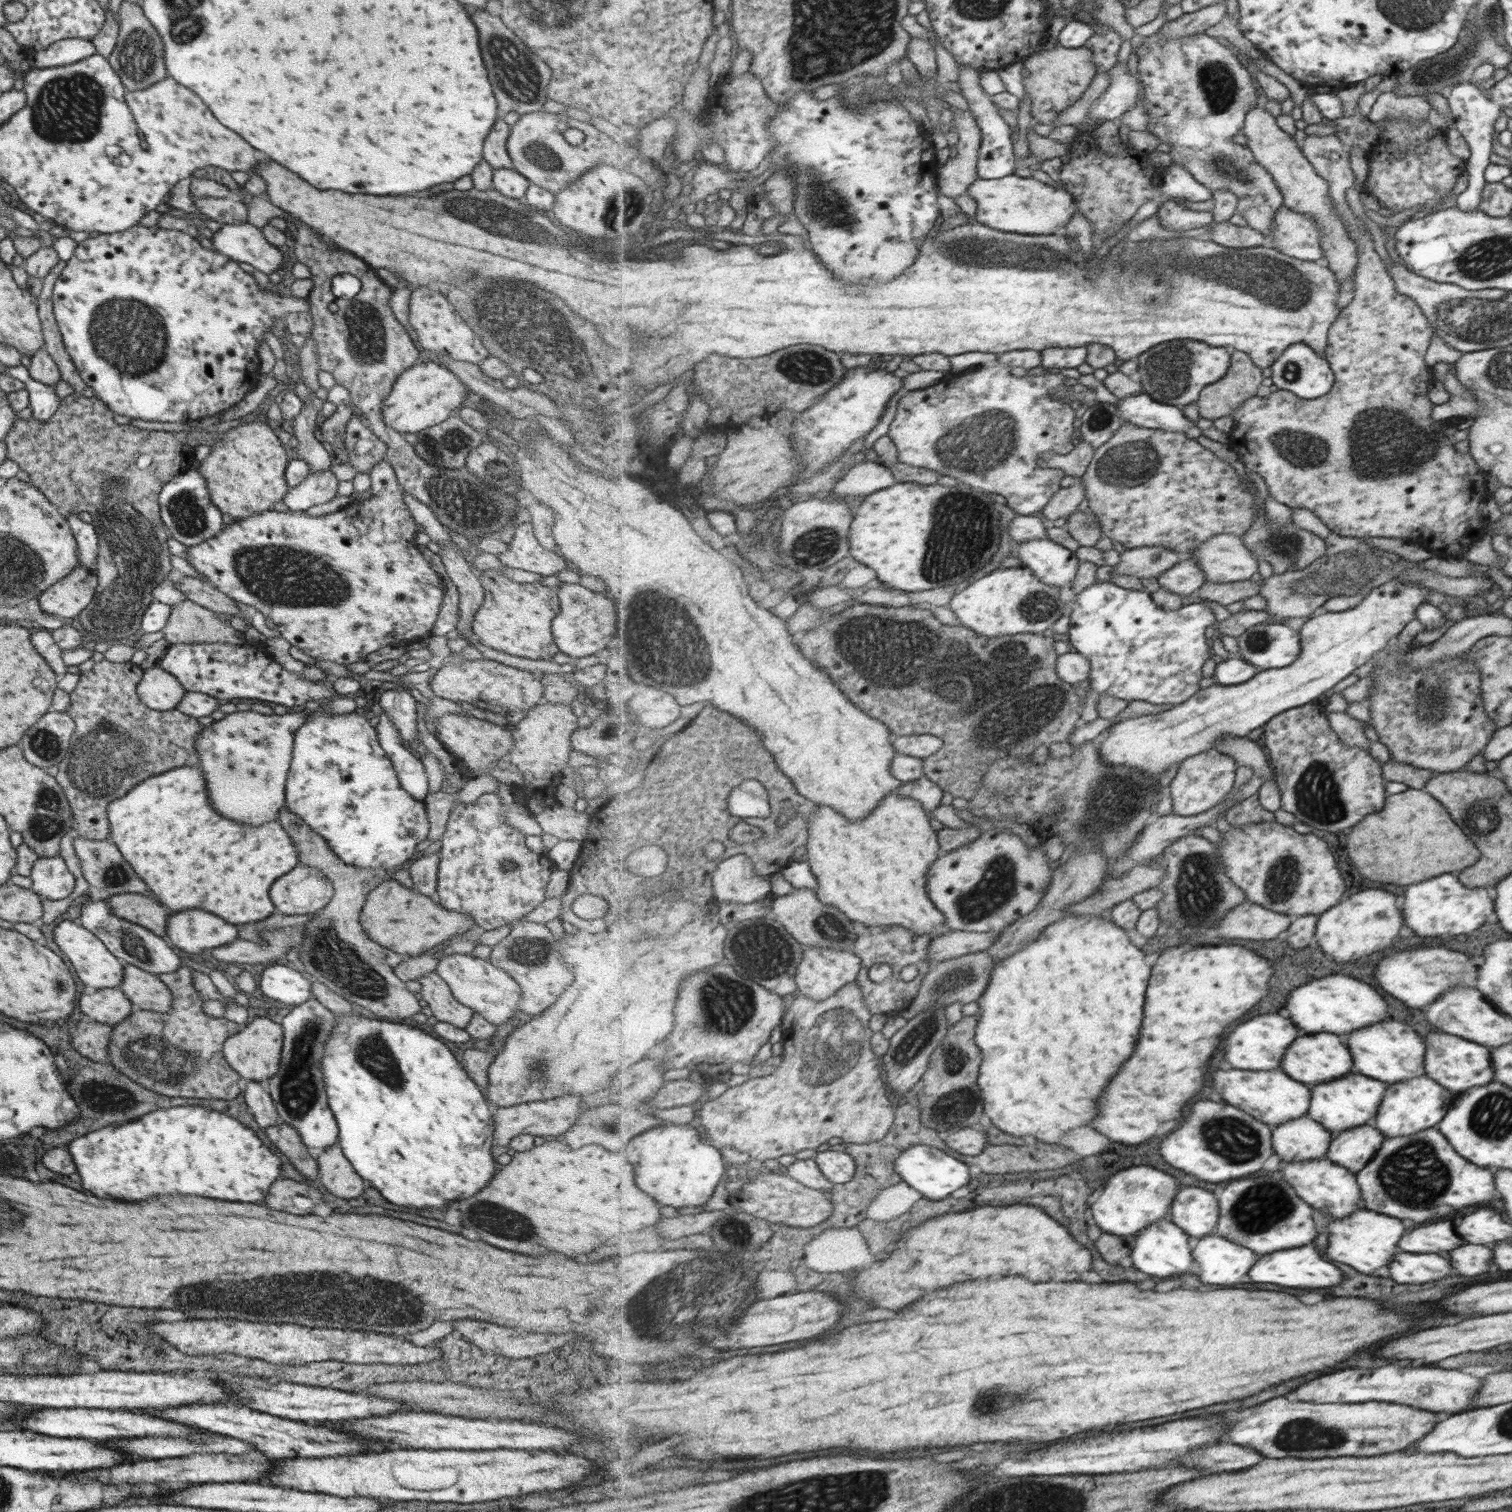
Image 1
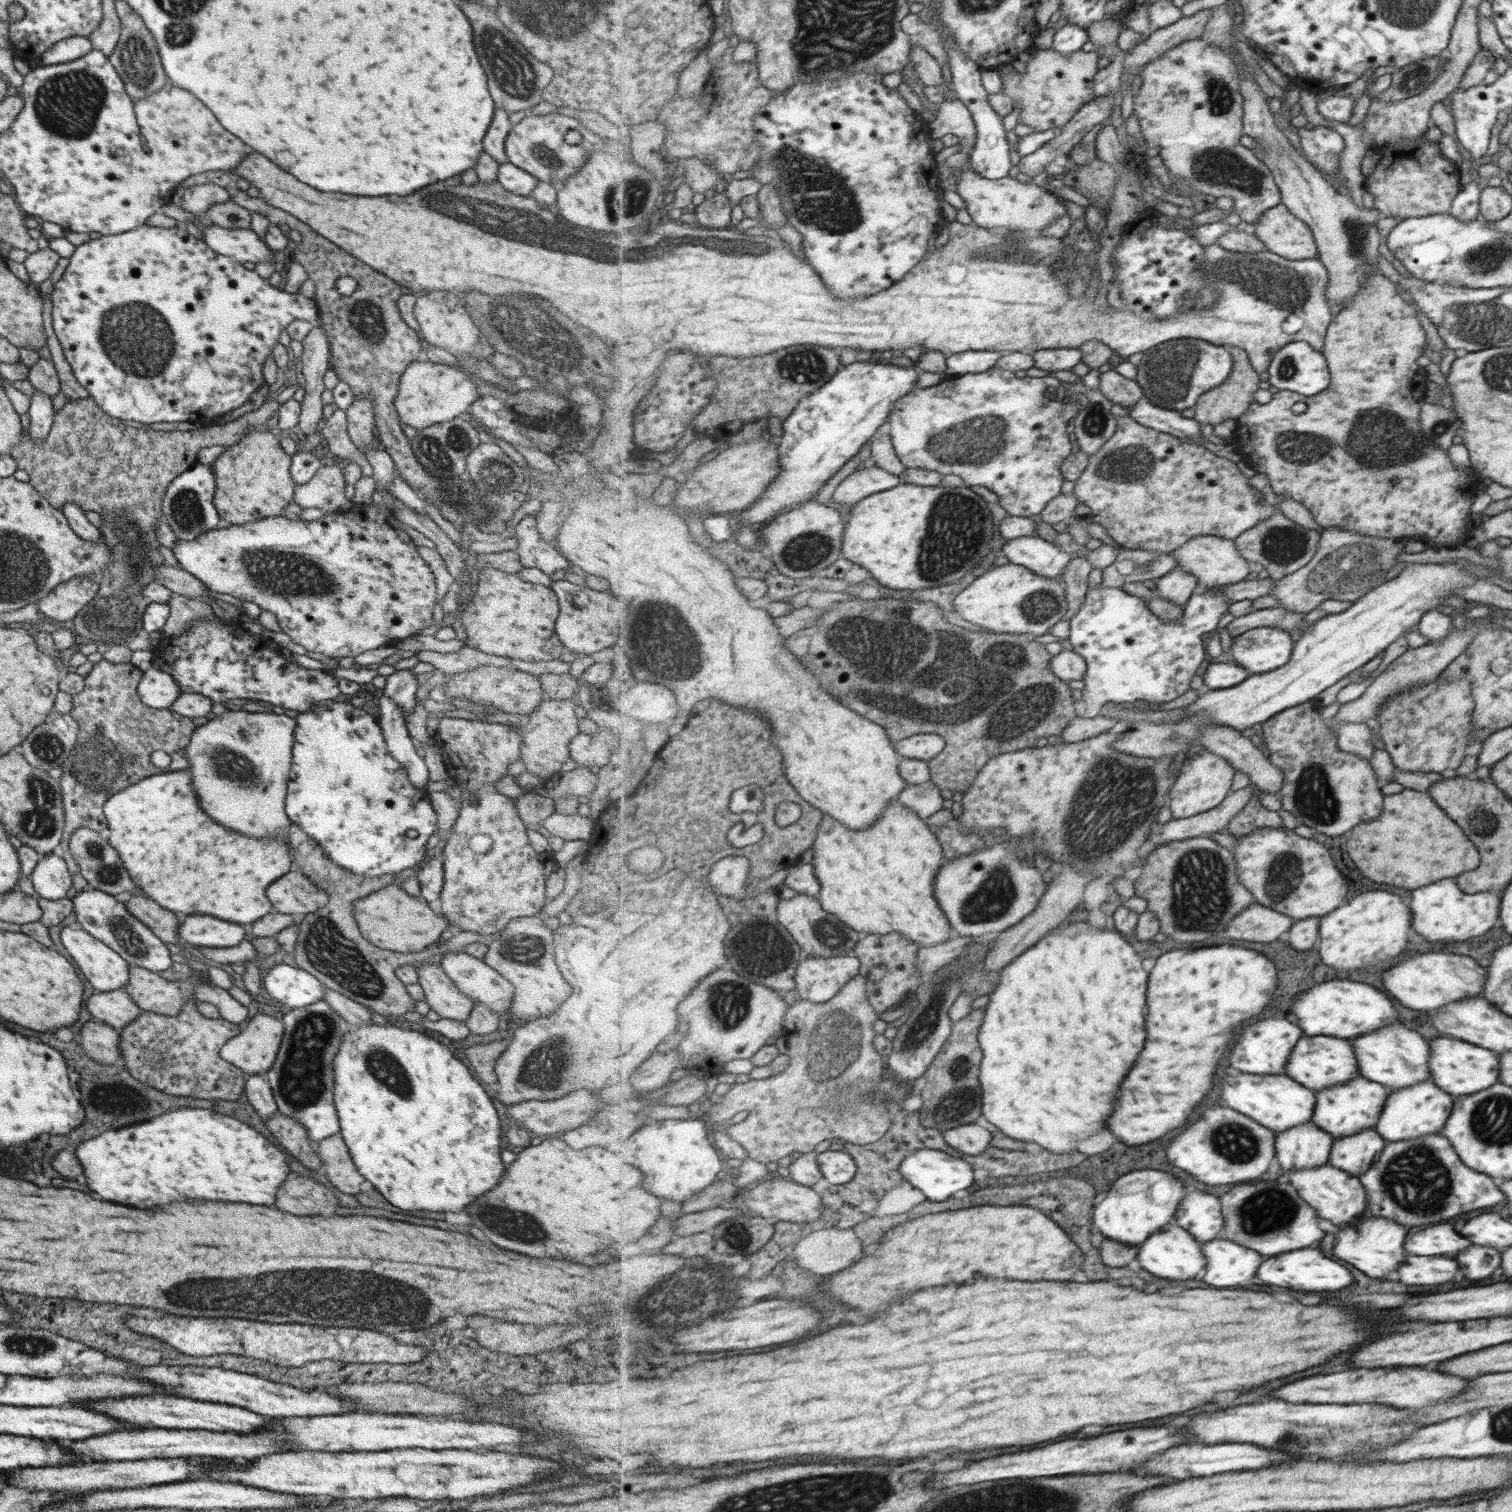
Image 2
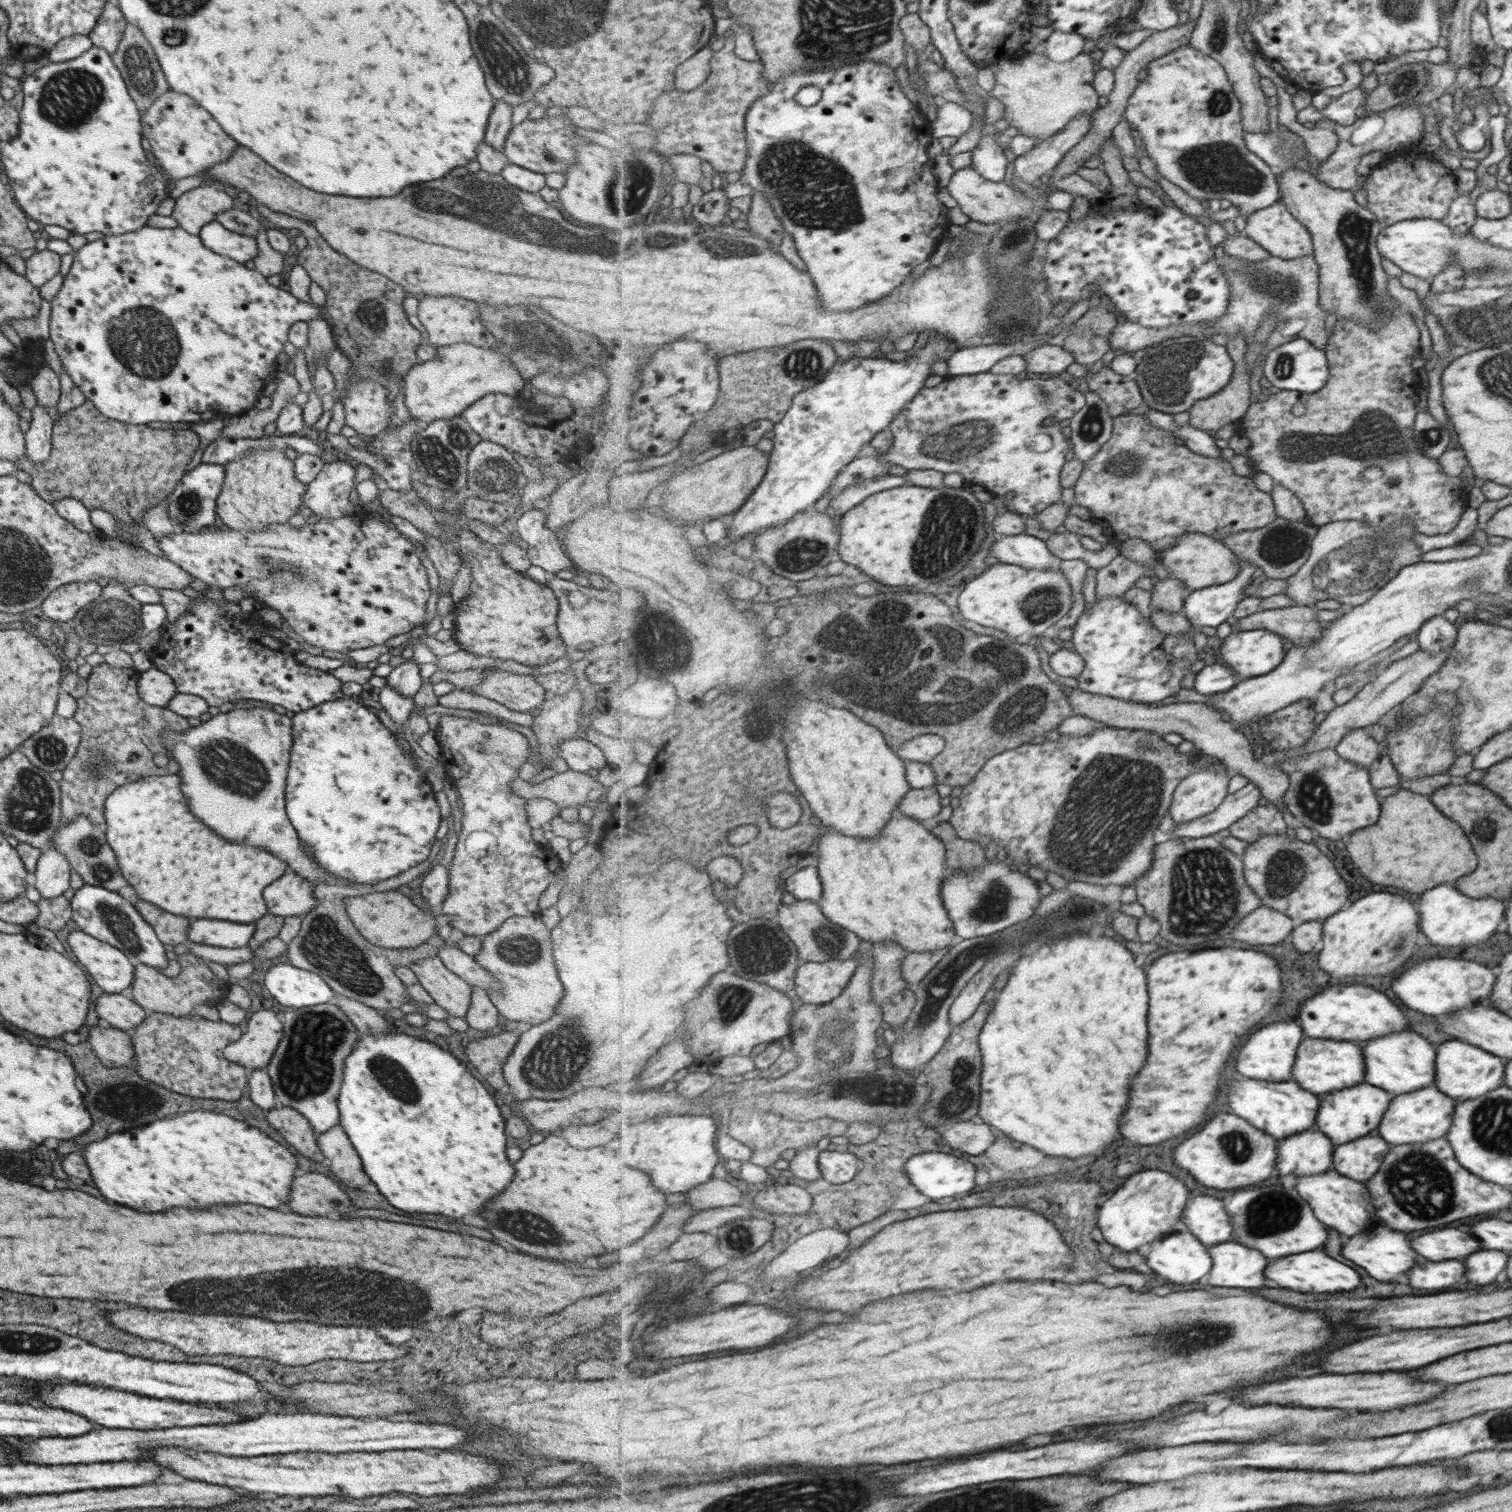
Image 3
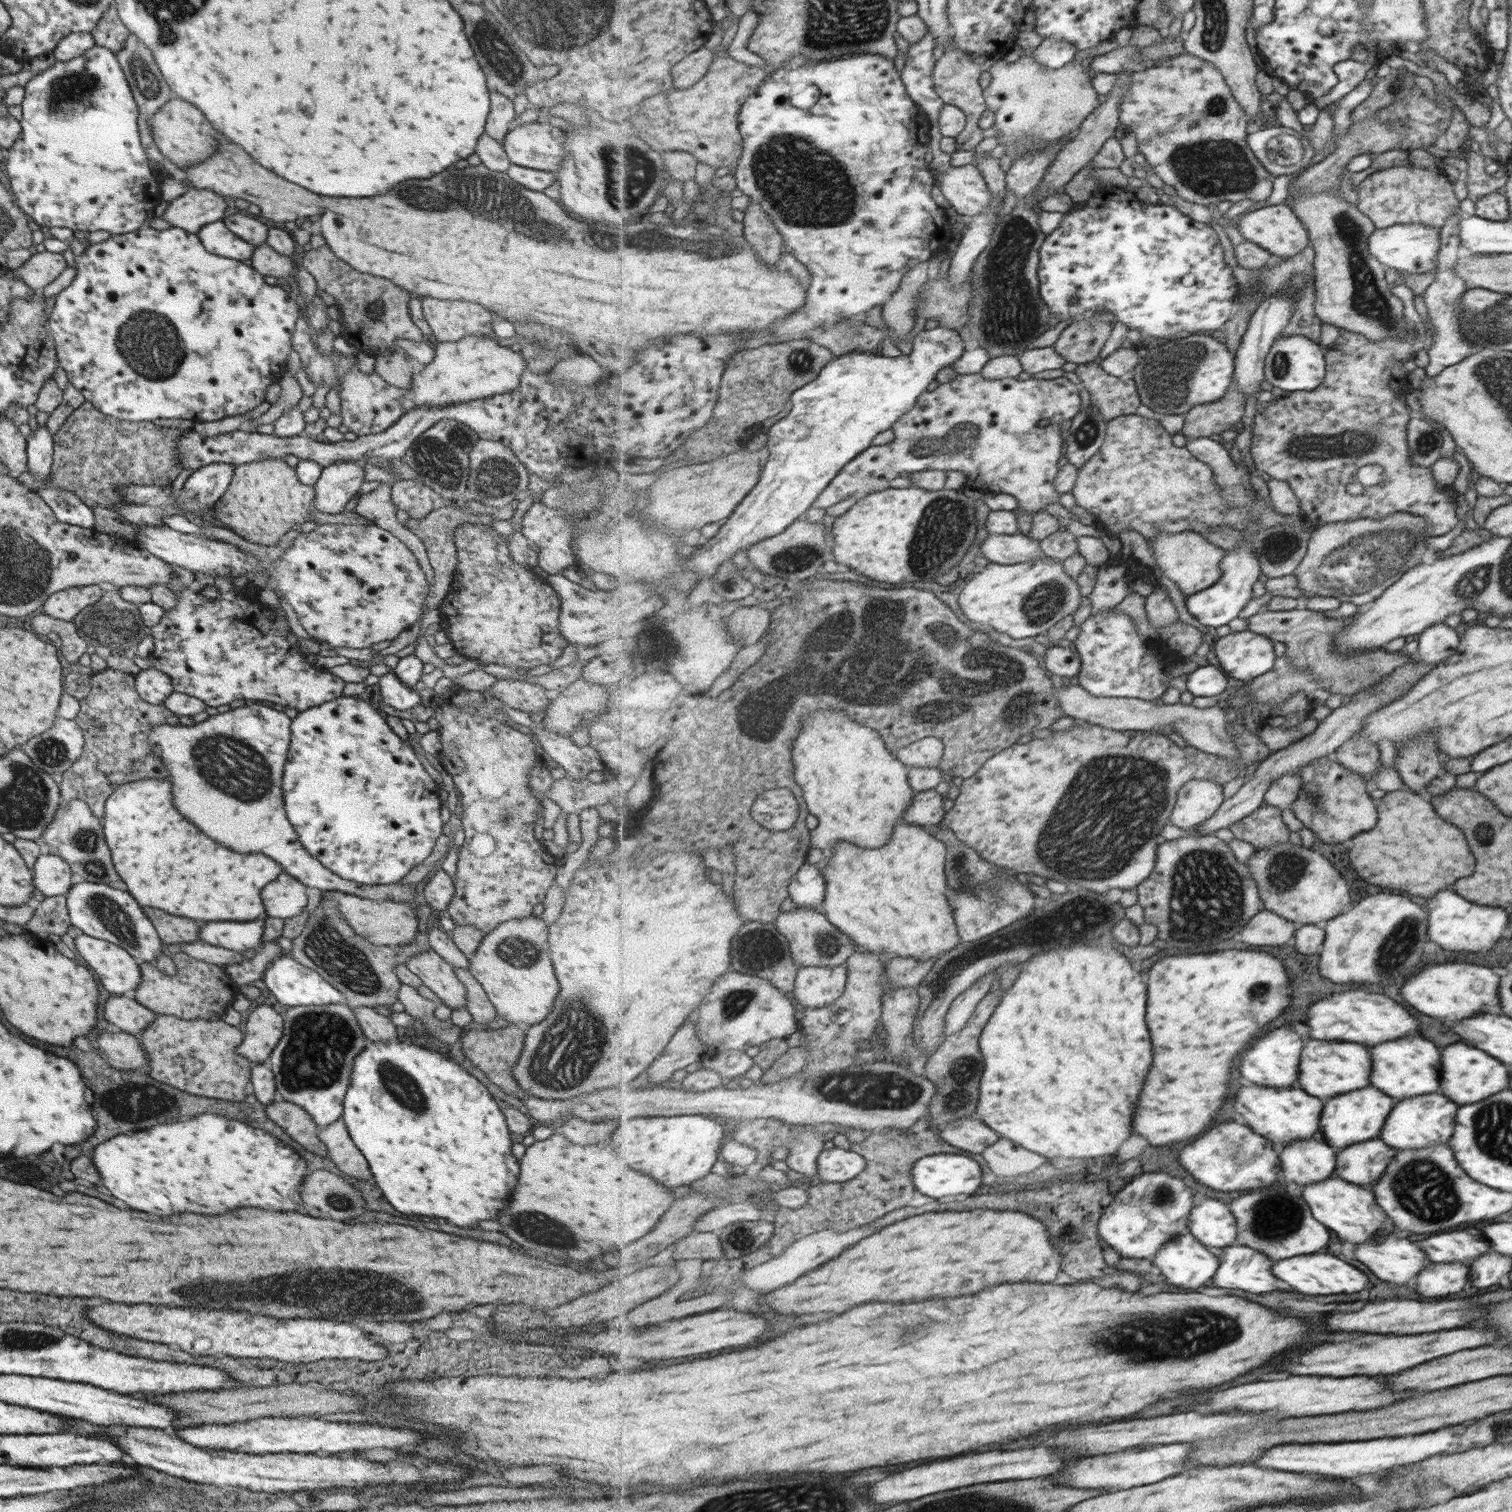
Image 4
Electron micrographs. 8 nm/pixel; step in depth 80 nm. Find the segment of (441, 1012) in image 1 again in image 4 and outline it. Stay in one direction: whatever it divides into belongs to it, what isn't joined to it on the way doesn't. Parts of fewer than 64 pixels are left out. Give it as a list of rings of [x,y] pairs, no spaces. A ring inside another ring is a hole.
[[[433,949],[419,951],[403,963],[423,985],[438,996],[438,1002],[451,1010],[465,1008],[463,985],[457,981],[452,964],[441,958]]]

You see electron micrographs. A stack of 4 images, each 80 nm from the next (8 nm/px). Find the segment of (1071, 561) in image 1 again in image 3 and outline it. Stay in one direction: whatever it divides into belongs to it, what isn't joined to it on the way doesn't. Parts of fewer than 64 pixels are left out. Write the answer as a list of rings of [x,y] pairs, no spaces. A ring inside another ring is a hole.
[[[1026,533],[997,535],[991,552],[999,563],[1016,564],[1028,569],[1059,570],[1063,562],[1049,552],[1045,541]]]

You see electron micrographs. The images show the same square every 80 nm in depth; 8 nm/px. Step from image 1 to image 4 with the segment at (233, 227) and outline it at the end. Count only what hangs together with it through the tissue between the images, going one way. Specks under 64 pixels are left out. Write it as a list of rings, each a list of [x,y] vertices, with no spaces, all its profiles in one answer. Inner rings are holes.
[[[222,222],[204,224],[197,232],[200,245],[215,256],[243,261],[251,256],[254,247],[237,238]]]

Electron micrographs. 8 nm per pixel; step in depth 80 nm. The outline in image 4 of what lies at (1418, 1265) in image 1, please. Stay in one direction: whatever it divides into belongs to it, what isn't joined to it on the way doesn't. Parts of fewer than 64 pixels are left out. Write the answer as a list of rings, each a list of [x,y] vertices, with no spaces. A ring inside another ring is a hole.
[[[1429,1264],[1429,1268],[1421,1272],[1421,1280],[1417,1280],[1415,1290],[1429,1298],[1455,1294],[1463,1290],[1467,1278],[1469,1268],[1463,1264]]]

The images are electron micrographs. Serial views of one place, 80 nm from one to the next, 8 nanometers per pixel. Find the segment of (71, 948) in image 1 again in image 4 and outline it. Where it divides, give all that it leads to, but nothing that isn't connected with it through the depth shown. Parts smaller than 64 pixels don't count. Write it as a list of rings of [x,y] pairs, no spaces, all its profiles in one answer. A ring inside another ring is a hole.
[[[78,932],[74,939],[77,954],[85,960],[95,978],[112,996],[136,990],[141,981],[138,964],[124,948]]]

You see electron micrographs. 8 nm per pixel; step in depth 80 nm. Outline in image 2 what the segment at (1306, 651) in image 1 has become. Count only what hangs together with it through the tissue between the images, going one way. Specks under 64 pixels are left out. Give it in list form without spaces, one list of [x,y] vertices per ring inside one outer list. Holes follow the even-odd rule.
[[[1408,563],[1395,577],[1377,585],[1343,612],[1327,613],[1325,617],[1310,623],[1310,628],[1295,638],[1293,652],[1283,667],[1251,675],[1231,688],[1201,692],[1193,703],[1185,706],[1186,712],[1180,714],[1178,720],[1142,720],[1128,724],[1128,729],[1120,734],[1114,747],[1118,751],[1148,759],[1167,756],[1173,759],[1185,748],[1186,754],[1202,749],[1198,736],[1207,725],[1217,724],[1242,731],[1253,728],[1255,724],[1263,724],[1289,707],[1307,703],[1339,678],[1350,674],[1354,668],[1359,670],[1359,666],[1371,660],[1371,656],[1385,650],[1387,644],[1397,640],[1397,636],[1401,636],[1407,628],[1418,624],[1428,610],[1440,610],[1443,600],[1451,594],[1458,594],[1459,587],[1474,584],[1480,579],[1486,578],[1476,577],[1455,563]]]

